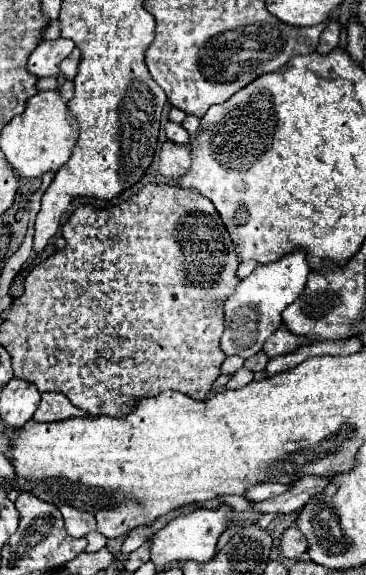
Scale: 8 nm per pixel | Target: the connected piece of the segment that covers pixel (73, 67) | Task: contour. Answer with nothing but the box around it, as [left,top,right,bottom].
[60,49,80,79]

